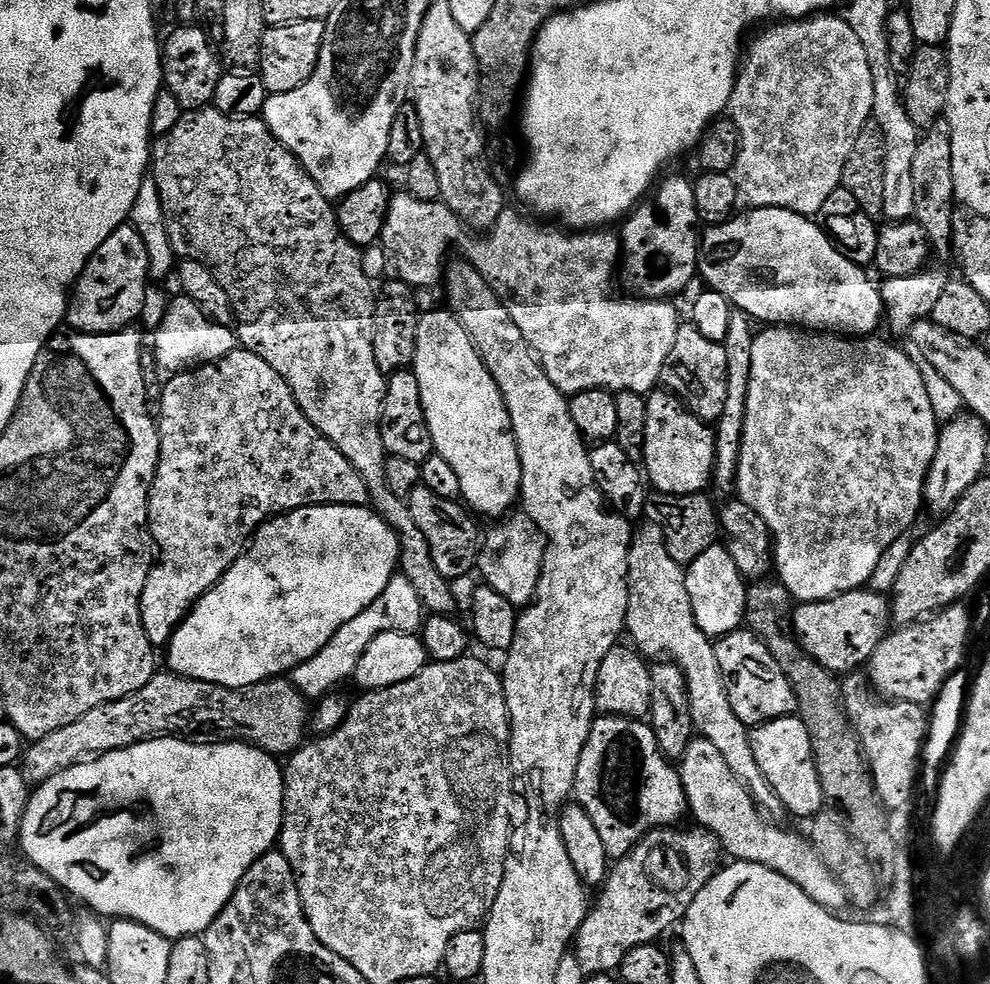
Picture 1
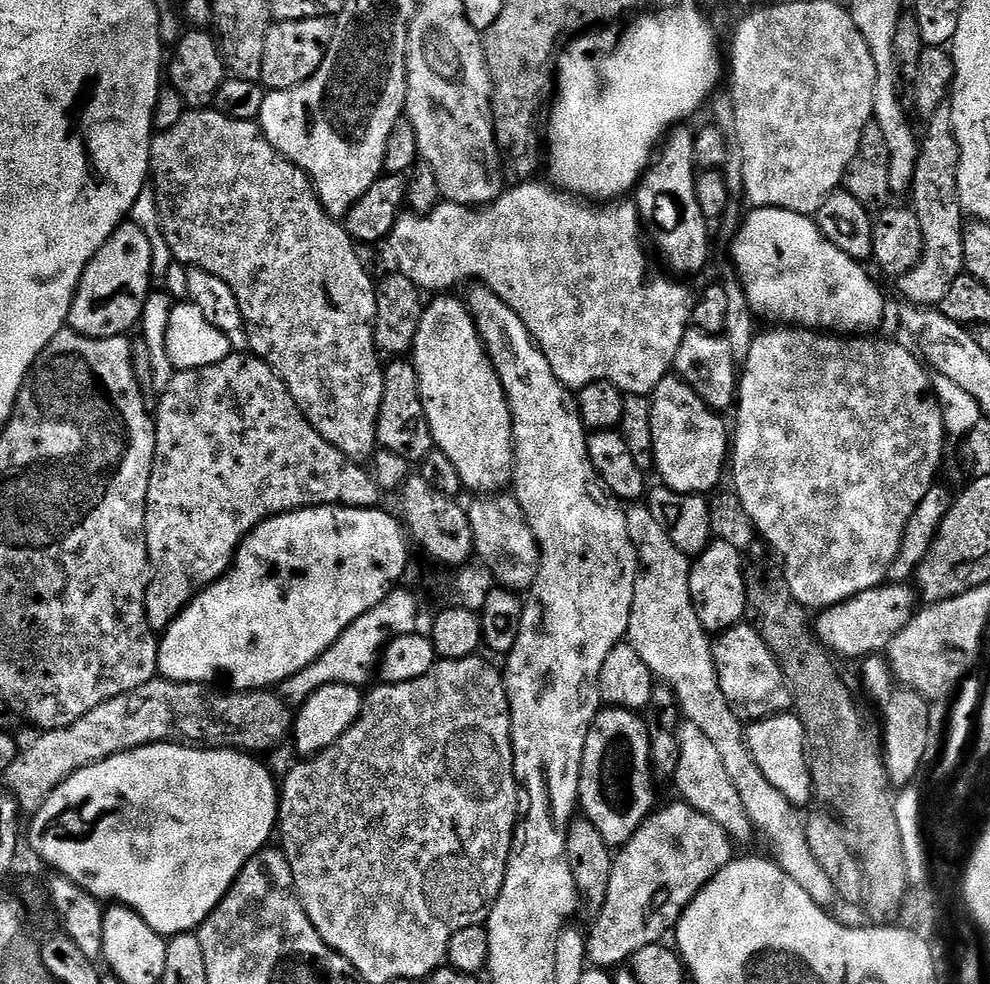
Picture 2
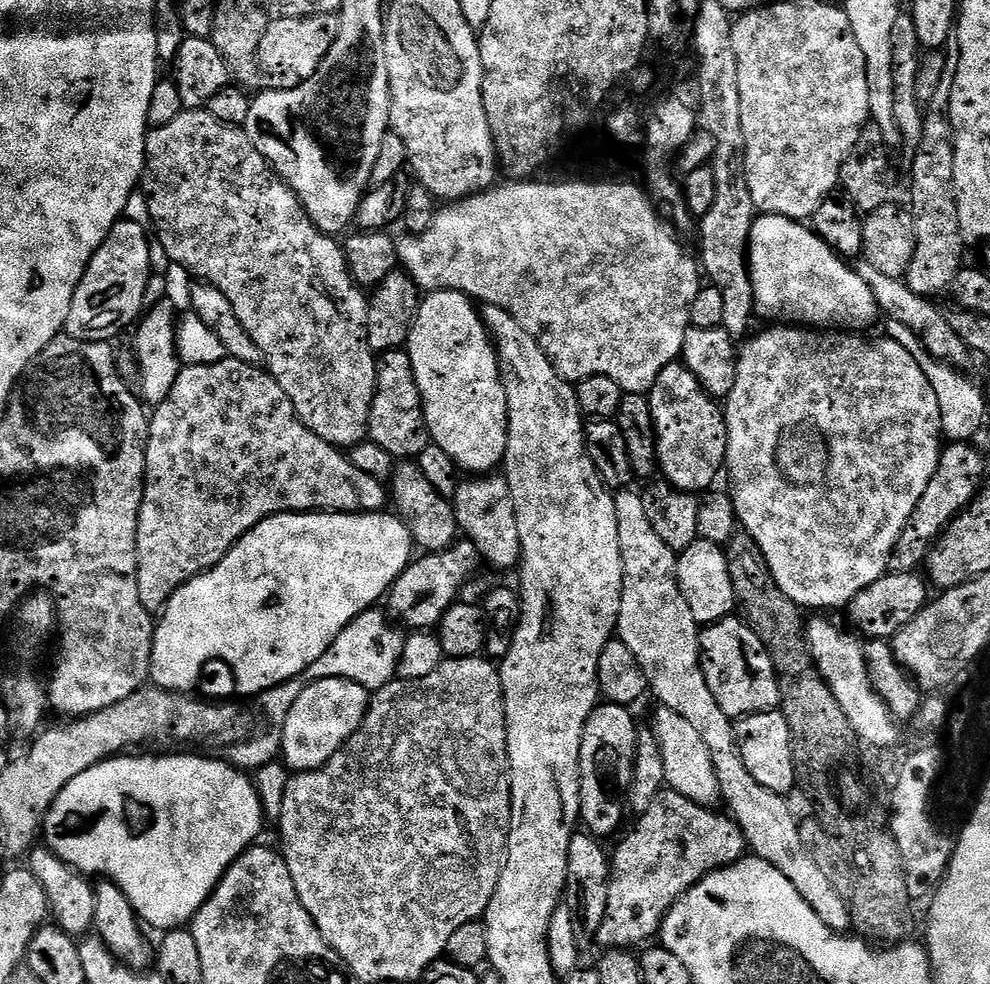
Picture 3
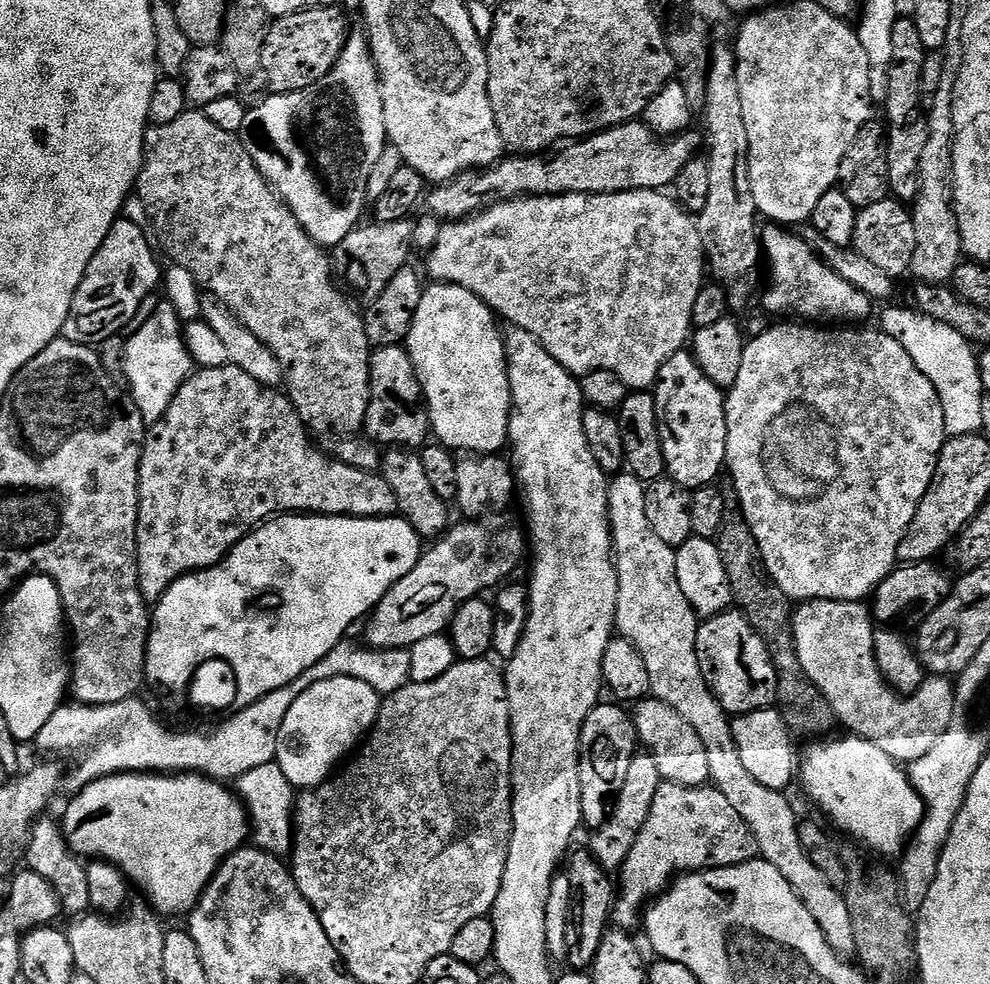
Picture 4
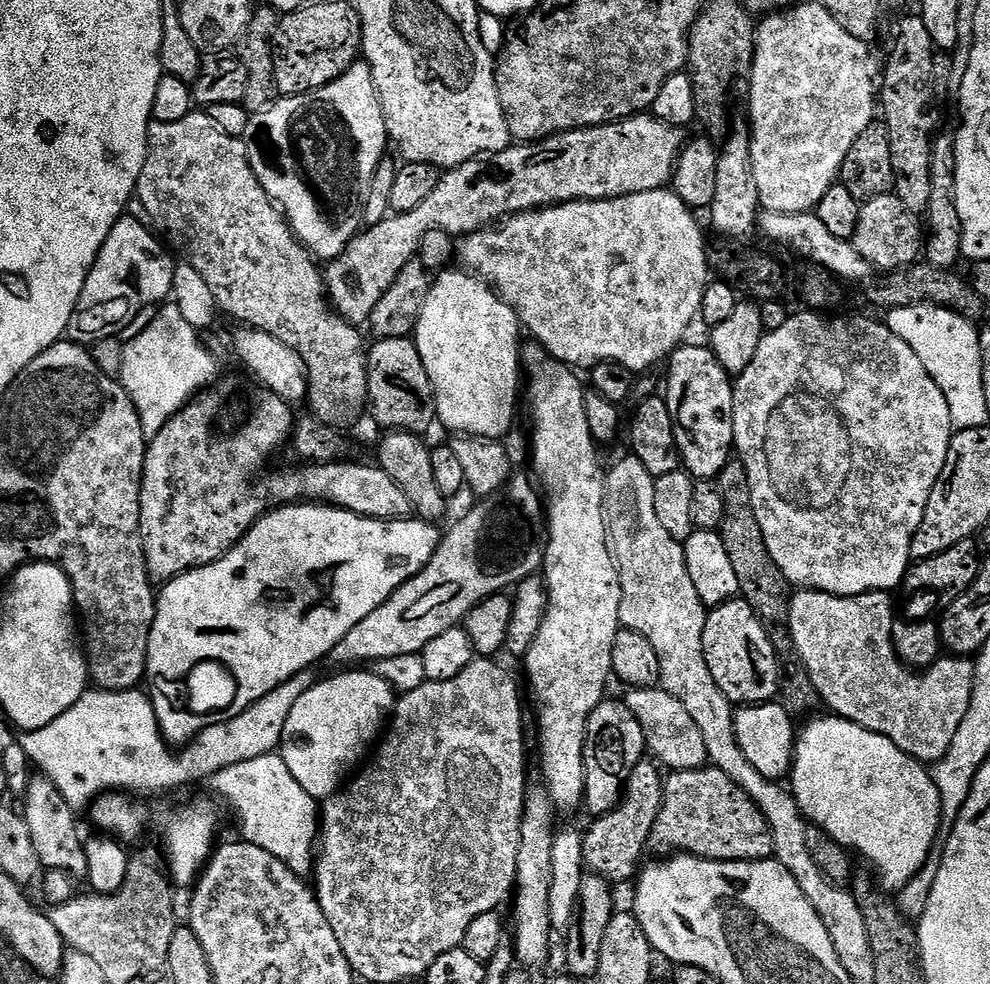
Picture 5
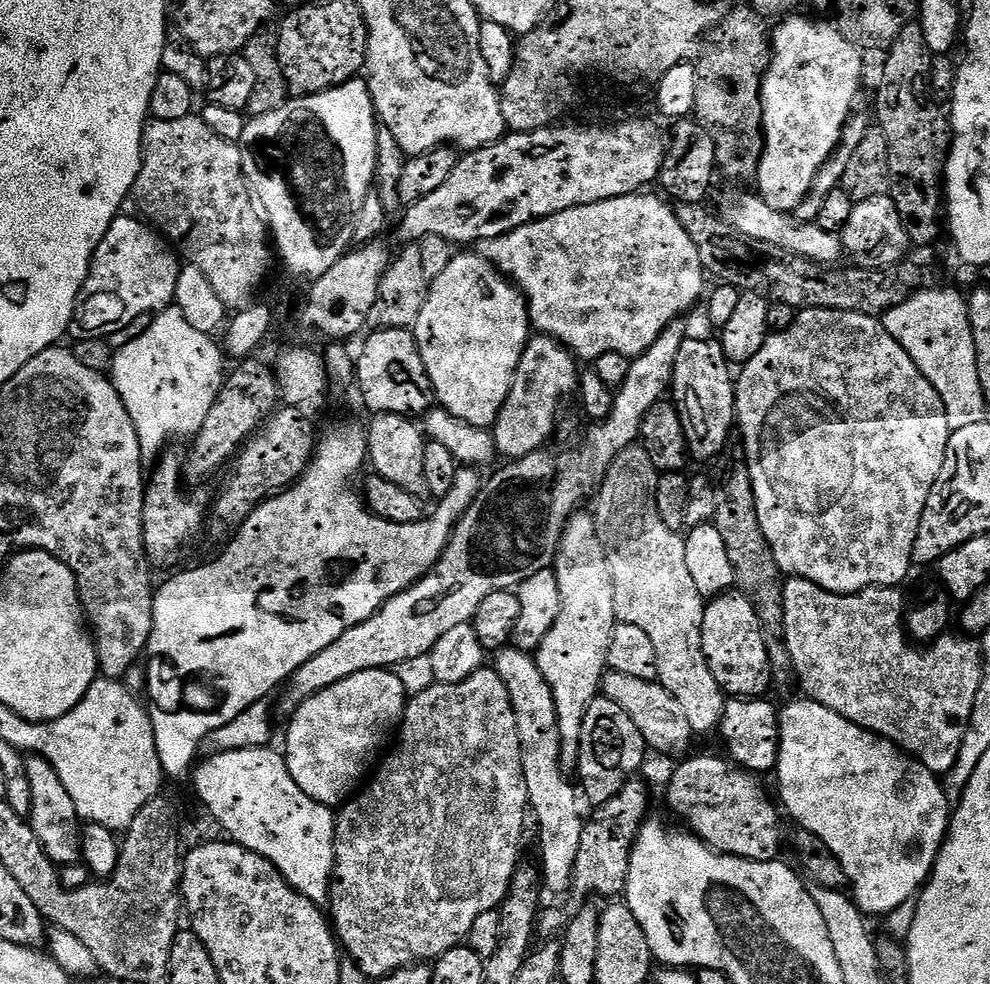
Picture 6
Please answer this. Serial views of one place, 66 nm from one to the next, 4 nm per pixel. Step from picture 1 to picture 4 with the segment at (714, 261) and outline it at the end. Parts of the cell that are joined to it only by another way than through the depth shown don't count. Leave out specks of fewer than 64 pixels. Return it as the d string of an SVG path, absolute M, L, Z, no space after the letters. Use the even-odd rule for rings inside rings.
M780 226L765 227L762 232L762 252L766 257L766 268L772 271L772 289L764 296L764 304L780 318L799 318L804 322L827 322L832 326L840 326L845 322L864 322L872 312L874 301L862 290L846 282L833 268L820 258L812 261L811 248L802 240L791 236L791 231Z

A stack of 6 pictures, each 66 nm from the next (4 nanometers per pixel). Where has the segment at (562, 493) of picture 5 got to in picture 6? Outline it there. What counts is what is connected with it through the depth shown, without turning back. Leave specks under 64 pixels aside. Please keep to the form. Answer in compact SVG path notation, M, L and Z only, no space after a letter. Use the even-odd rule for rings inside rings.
M573 514L568 517L568 522L564 526L564 533L560 535L560 544L556 547L556 559L554 561L554 575L556 578L556 595L558 597L558 607L556 610L556 621L550 630L550 634L546 634L546 638L542 638L539 648L534 653L534 659L538 670L542 674L542 678L546 678L546 682L552 691L554 698L554 706L556 707L556 732L560 736L560 763L564 766L568 764L575 765L580 754L580 735L582 734L582 722L586 718L586 710L591 706L592 701L597 699L598 693L602 688L602 677L608 668L608 647L610 646L610 638L612 632L618 623L616 611L614 610L614 586L612 585L612 576L608 572L608 563L606 562L606 554L604 547L600 545L600 540L596 536L596 521L591 515L579 516Z

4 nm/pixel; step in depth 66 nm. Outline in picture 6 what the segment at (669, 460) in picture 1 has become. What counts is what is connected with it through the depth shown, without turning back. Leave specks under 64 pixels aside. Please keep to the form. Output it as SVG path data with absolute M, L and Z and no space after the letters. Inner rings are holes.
M689 338L682 342L682 350L678 350L678 362L674 362L670 385L670 400L676 405L676 413L680 416L688 443L688 455L693 461L714 459L723 450L728 435L731 432L733 435L736 424L736 380L731 370L719 339Z

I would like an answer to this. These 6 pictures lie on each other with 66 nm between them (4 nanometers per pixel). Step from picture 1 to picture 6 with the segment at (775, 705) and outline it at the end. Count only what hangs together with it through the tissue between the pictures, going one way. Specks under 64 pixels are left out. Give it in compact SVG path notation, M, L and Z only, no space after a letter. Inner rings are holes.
M729 590L724 595L707 601L702 618L702 650L710 666L710 674L714 674L714 678L729 697L760 698L772 684L772 660L768 657L768 644L760 629L760 616L758 609L739 590Z

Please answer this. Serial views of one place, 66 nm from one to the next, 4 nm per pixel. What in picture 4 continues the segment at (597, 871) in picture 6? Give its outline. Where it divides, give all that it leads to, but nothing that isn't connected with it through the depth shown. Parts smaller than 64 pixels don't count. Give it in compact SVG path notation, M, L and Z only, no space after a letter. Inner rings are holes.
M647 750L637 751L636 757L630 762L630 770L626 770L626 778L622 782L622 790L616 795L607 822L591 833L592 856L609 874L619 873L620 867L626 862L626 854L630 854L634 842L638 842L638 834L642 834L642 826L646 826L646 818L650 818L650 810L654 806L654 794L658 794L658 786L662 782L658 762Z

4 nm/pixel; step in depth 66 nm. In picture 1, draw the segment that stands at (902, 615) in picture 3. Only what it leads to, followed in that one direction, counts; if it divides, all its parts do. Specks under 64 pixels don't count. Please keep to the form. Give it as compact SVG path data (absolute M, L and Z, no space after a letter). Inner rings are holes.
M843 592L830 600L797 603L792 613L792 630L806 654L833 674L859 672L878 650L892 624L892 606L883 592Z

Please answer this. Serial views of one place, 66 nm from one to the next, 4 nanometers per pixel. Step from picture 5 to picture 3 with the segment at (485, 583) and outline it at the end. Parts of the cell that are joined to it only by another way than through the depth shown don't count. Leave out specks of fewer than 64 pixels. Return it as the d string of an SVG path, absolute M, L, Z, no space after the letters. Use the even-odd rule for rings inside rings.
M467 538L457 539L452 547L447 548L444 552L430 552L421 555L419 558L413 559L399 578L396 579L395 584L390 589L390 601L392 600L391 611L396 611L395 619L401 625L409 624L409 629L412 630L432 630L439 625L441 618L446 614L446 610L452 604L457 603L460 592L460 587L468 580L468 575L475 570L476 567L481 567L482 561L478 550L472 544L471 540Z

